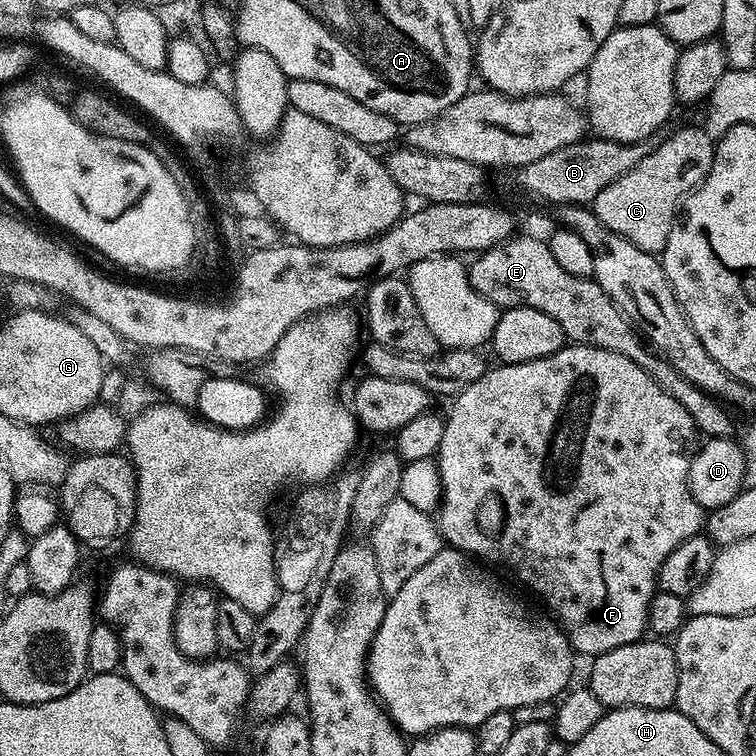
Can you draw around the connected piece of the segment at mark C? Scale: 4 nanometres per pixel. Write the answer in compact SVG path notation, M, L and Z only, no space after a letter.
M701 127L665 137L652 154L598 193L590 204L591 211L595 212L607 231L638 246L638 250L663 253L686 197L707 178L713 155L714 141Z

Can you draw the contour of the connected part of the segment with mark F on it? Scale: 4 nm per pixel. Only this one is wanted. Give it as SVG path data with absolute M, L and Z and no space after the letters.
M572 344L559 348L554 354L550 354L546 358L538 358L531 360L525 364L506 364L501 363L500 368L489 367L482 378L478 378L478 382L474 382L470 386L466 386L466 390L462 390L451 401L452 409L446 412L444 429L442 430L442 442L440 449L436 451L434 457L434 467L438 473L438 488L442 493L442 503L439 505L440 522L438 518L438 531L442 537L443 543L449 549L455 549L458 553L467 554L469 557L477 558L481 556L484 560L489 560L492 564L505 564L538 599L544 600L544 604L560 619L559 627L562 629L564 636L573 653L588 656L587 658L595 658L614 650L618 646L626 646L633 644L635 640L645 639L646 632L644 627L649 627L649 613L652 610L652 602L658 595L658 573L660 567L670 553L675 550L682 542L686 542L691 536L701 535L706 528L706 509L704 509L694 498L694 494L688 485L688 471L692 465L692 455L697 447L698 429L694 418L690 418L690 414L686 410L686 406L682 406L682 402L678 402L670 394L666 394L666 390L659 384L656 379L646 370L638 367L633 360L626 358L617 352L611 352L605 348L591 348L588 344Z

